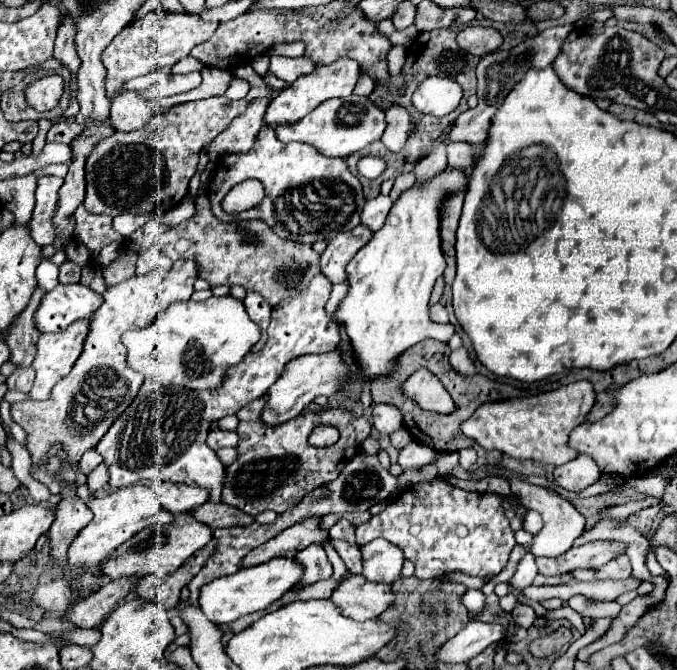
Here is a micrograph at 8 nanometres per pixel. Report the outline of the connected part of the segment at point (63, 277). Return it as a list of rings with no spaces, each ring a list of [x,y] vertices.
[[[68,260],[59,267],[59,282],[62,284],[78,283],[81,278],[82,267]]]

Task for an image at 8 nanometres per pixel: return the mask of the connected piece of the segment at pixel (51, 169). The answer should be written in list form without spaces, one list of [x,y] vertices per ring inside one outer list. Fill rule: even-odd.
[[[66,163],[51,164],[43,169],[35,171],[34,174],[38,177],[47,176],[47,175],[64,177],[64,175],[68,173],[68,169],[69,166]]]

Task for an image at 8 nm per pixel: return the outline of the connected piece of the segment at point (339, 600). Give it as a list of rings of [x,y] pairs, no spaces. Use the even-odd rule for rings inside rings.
[[[348,571],[346,577],[332,591],[330,601],[346,617],[352,617],[356,621],[368,621],[386,611],[392,603],[392,597],[394,593],[390,585],[372,583],[366,577]]]

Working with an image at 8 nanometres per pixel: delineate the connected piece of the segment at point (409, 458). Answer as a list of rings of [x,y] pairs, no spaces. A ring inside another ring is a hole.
[[[412,441],[402,449],[402,455],[398,457],[398,465],[408,469],[408,467],[422,467],[432,463],[436,451],[428,449],[428,445],[420,445],[420,441]]]

